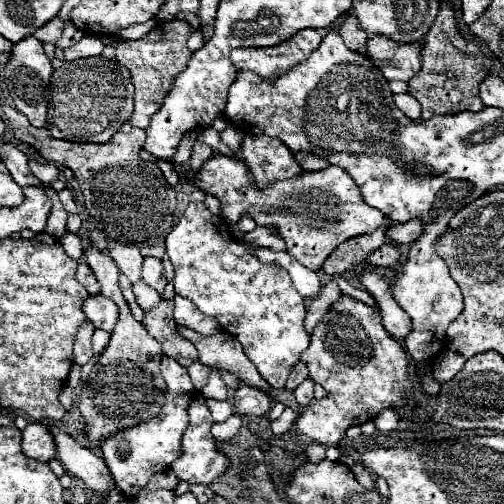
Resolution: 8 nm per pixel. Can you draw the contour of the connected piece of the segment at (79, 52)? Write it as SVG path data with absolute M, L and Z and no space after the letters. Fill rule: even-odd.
M84 36L78 44L70 46L64 50L64 58L66 60L74 60L74 58L86 58L86 56L98 56L104 50L104 42L94 38L94 36Z

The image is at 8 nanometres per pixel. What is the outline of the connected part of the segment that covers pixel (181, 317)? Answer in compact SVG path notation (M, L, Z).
M180 294L174 296L174 320L178 326L184 326L184 328L192 328L194 332L200 332L204 336L212 336L216 332L220 332L218 324L214 318L208 318L204 316L196 304L188 298L180 298Z

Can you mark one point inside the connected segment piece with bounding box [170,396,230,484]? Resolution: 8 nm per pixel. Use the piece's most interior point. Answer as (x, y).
(203, 459)

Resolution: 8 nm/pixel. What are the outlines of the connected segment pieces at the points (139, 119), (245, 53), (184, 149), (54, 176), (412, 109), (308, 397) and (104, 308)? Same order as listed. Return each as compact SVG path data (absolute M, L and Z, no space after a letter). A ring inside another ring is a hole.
M170 20L158 24L152 32L134 42L120 42L116 46L116 60L130 70L132 84L136 86L134 94L134 112L130 116L130 124L136 128L148 128L152 114L156 114L162 106L164 96L168 96L176 76L186 68L192 58L192 50L186 46L192 34L192 26L186 20Z
M308 28L308 30L300 30L298 34L294 34L290 40L278 44L278 46L270 46L270 48L236 48L230 52L230 60L234 62L234 66L238 70L250 70L254 74L258 74L264 80L276 80L278 76L282 76L282 72L292 70L292 66L308 60L308 54L314 52L322 42L322 36L318 30Z
M190 132L188 136L184 136L182 142L180 142L180 146L178 146L178 152L174 155L173 162L177 164L188 162L188 160L190 160L194 142L196 142L196 132Z
M30 160L30 172L44 184L52 184L60 178L60 170L54 164L42 164L36 160Z
M396 94L394 104L408 116L408 118L420 118L420 102L412 94Z
M306 378L296 390L294 390L294 396L298 400L300 406L308 406L312 400L314 400L314 382L310 378Z
M96 294L96 296L88 296L88 300L84 302L84 314L86 318L96 326L96 328L102 328L102 330L112 330L116 326L116 320L118 320L118 308L112 300L104 298L102 294Z

